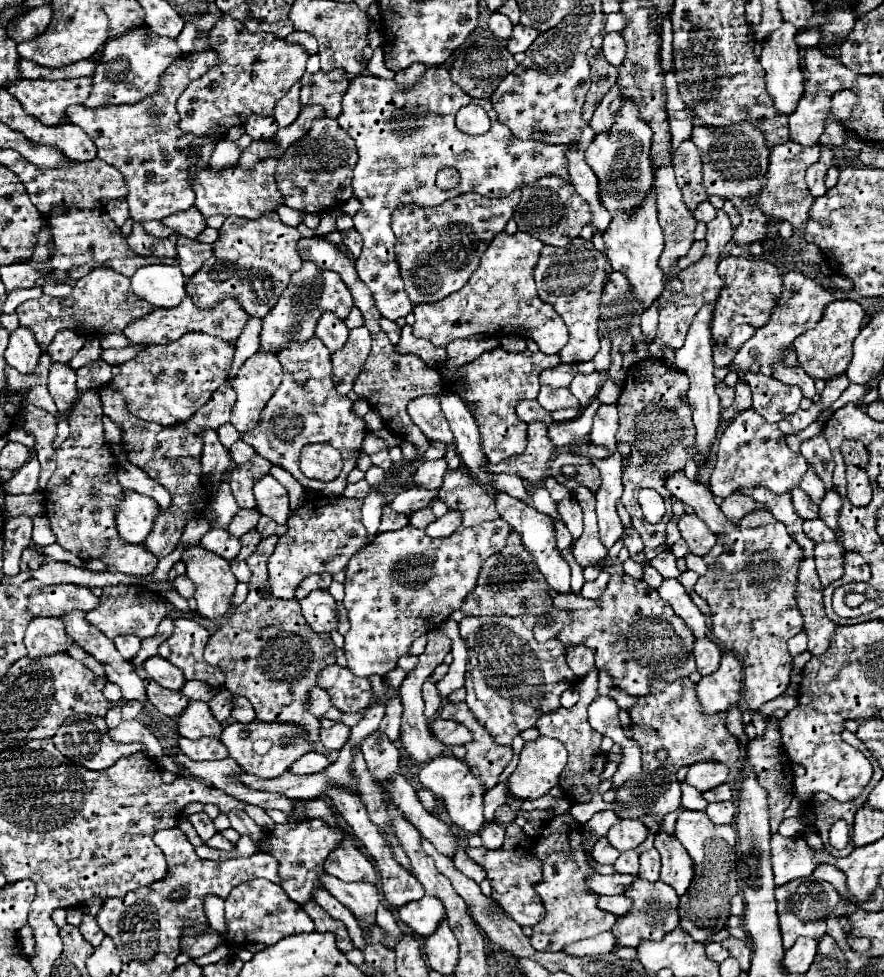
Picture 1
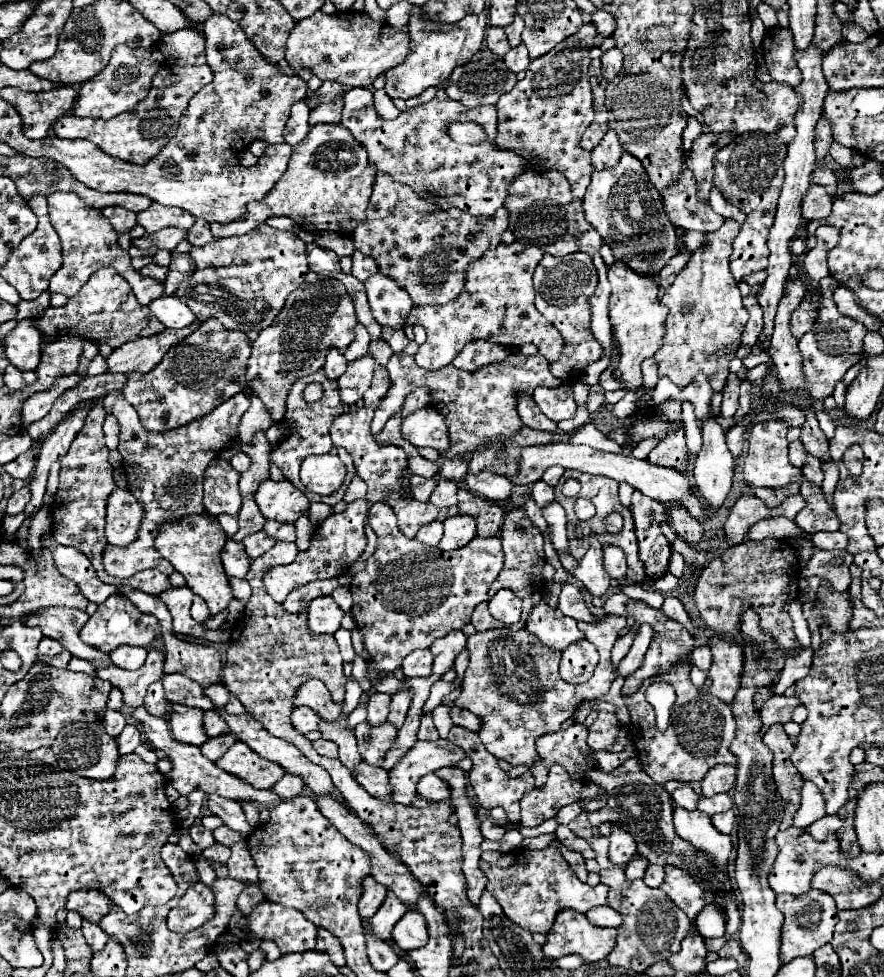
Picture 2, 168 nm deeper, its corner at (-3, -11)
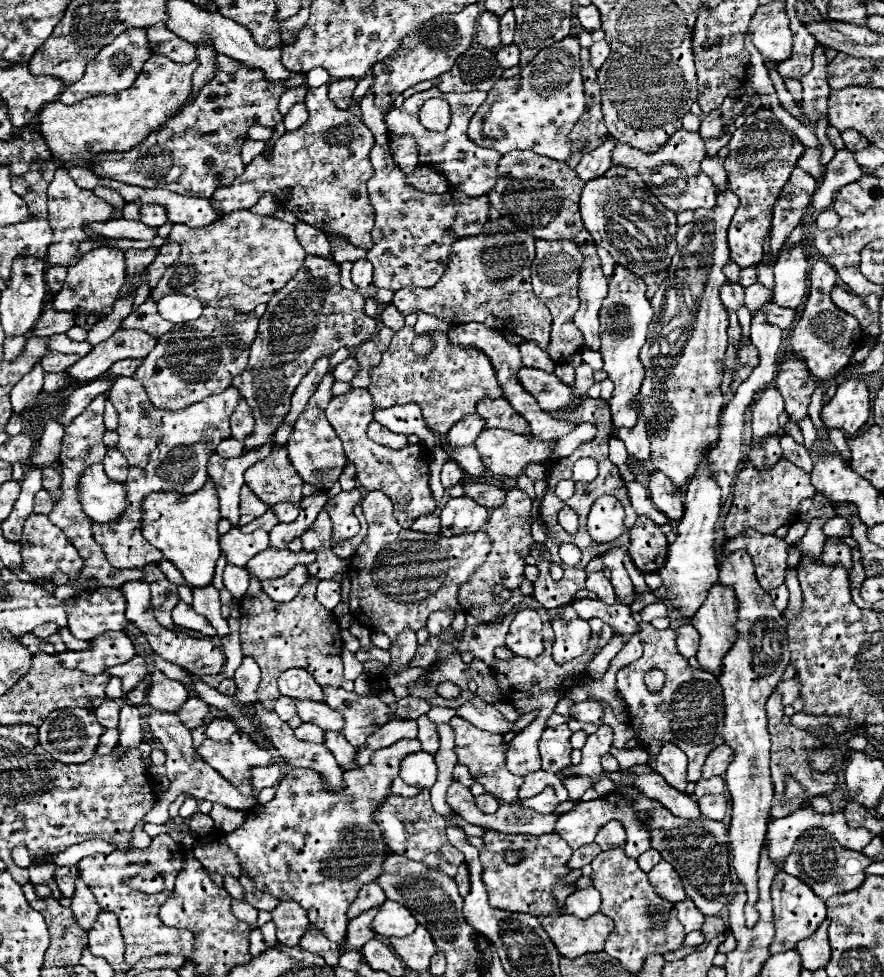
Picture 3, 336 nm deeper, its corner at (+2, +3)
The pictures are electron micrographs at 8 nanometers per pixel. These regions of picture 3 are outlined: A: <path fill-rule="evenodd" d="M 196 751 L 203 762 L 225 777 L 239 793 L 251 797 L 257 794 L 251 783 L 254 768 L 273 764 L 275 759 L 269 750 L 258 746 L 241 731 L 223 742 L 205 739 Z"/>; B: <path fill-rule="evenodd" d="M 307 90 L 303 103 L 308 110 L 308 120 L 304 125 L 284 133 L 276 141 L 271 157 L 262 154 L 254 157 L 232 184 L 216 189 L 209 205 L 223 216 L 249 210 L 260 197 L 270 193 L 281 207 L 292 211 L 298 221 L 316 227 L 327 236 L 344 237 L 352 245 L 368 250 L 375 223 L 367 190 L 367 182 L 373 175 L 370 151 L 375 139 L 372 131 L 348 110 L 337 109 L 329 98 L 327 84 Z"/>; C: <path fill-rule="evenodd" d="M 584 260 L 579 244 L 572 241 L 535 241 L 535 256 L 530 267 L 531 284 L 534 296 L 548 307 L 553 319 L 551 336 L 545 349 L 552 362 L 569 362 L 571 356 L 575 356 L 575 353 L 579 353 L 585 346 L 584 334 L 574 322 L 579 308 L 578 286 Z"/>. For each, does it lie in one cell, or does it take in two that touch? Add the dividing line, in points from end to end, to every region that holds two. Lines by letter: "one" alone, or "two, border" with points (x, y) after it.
A: one
B: one
C: one

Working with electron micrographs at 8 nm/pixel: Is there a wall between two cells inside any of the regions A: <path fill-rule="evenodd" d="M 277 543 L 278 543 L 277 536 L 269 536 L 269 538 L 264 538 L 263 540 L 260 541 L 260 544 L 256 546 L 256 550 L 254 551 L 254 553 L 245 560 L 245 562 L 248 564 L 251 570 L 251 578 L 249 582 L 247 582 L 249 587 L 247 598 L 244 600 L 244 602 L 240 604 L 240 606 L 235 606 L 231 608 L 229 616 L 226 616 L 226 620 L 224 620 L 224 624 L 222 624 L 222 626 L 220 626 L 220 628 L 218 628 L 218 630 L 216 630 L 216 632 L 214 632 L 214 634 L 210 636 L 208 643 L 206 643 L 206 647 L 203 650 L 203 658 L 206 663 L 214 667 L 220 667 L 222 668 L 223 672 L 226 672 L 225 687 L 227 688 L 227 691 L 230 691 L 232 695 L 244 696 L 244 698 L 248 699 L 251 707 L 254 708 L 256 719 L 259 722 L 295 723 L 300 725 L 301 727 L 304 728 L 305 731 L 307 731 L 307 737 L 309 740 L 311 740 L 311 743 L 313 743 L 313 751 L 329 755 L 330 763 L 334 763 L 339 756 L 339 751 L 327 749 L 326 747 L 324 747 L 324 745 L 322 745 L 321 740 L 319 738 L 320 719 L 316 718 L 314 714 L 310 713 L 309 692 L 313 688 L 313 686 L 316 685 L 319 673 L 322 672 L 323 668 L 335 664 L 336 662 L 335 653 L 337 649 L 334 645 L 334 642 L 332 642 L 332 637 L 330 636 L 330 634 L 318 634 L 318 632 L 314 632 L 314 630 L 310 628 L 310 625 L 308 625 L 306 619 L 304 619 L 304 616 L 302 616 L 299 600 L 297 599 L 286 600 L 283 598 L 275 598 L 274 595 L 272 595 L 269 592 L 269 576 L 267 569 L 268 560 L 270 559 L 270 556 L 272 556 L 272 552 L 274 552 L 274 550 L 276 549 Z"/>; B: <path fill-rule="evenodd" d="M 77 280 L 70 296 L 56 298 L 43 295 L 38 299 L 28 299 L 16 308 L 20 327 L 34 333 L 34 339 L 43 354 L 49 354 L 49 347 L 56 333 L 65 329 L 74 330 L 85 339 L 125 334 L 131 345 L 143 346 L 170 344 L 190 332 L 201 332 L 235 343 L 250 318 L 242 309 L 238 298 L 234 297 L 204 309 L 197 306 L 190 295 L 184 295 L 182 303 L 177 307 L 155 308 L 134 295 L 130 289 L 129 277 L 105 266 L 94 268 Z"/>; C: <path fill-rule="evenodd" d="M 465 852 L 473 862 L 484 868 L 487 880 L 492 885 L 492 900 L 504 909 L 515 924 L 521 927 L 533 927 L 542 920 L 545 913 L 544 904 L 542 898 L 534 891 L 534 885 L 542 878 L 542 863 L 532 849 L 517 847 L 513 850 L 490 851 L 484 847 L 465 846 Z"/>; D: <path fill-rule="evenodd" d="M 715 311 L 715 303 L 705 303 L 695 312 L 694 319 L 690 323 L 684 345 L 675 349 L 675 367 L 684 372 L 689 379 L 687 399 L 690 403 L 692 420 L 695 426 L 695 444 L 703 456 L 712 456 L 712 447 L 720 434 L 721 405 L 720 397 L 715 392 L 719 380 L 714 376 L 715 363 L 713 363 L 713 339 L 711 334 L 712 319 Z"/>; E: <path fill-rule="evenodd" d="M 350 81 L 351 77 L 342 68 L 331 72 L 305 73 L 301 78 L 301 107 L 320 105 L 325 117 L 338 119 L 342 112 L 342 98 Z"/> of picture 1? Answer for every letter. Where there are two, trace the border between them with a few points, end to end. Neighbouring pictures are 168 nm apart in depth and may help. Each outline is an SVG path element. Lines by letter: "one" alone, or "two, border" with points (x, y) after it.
A: one
B: two, border (155, 309), (134, 319), (123, 330), (123, 333)
C: one
D: one
E: one

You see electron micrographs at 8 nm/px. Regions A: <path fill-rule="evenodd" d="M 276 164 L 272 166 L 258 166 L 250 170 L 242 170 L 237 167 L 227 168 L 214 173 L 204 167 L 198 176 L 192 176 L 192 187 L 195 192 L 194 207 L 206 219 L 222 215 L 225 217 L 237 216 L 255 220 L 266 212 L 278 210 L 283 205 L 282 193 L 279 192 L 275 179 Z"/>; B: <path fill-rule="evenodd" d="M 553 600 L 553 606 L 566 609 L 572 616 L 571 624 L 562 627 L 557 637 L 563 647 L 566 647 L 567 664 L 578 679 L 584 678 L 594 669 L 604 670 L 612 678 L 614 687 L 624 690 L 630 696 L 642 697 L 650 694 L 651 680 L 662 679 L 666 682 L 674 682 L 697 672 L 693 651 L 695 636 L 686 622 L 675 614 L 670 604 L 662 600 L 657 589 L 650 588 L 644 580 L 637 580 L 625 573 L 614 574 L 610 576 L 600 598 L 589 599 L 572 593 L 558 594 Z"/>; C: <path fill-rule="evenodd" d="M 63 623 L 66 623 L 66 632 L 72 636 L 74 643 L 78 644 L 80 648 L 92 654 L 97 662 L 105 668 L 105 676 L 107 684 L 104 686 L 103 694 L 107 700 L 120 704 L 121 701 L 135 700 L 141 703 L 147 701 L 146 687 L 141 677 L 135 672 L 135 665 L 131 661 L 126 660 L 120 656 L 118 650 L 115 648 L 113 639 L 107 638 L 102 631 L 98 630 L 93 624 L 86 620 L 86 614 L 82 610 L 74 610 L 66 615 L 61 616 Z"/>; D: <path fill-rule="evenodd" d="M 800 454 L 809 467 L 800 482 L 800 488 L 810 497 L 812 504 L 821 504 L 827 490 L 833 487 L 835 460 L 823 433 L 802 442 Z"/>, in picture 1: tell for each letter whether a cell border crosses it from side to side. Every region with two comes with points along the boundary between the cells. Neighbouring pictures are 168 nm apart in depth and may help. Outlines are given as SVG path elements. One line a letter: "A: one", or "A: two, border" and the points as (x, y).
A: one
B: two, border (566, 647), (579, 643), (585, 645), (593, 653), (595, 668)
C: two, border (107, 681), (113, 682), (118, 687), (123, 700)
D: two, border (809, 467), (813, 469), (826, 491)

